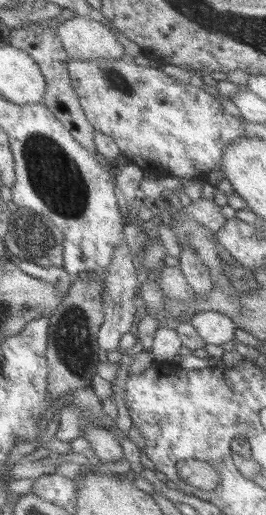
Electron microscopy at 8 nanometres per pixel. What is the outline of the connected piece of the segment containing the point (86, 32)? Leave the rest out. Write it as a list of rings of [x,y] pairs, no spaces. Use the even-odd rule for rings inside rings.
[[[74,16],[59,22],[56,36],[70,60],[125,59],[124,50],[112,32],[93,20]]]

